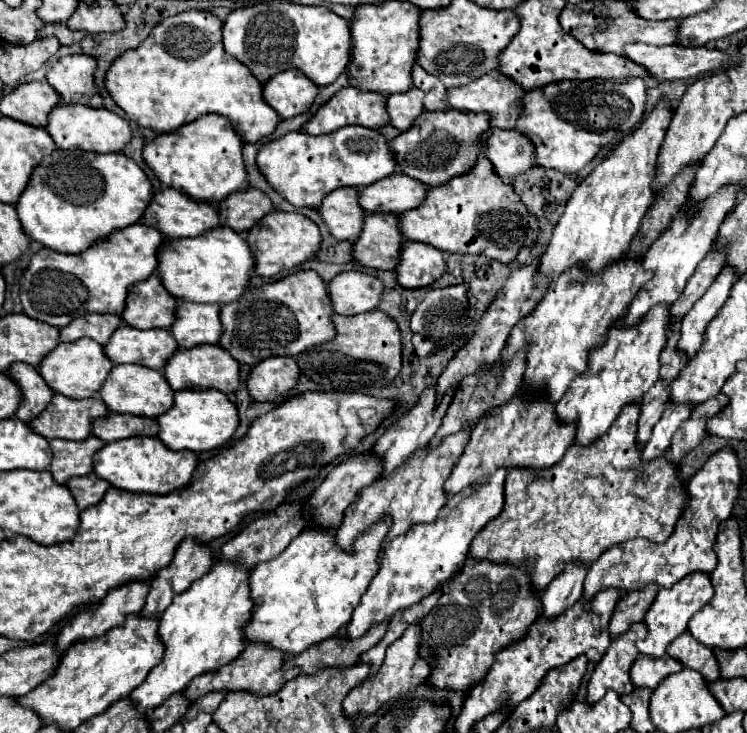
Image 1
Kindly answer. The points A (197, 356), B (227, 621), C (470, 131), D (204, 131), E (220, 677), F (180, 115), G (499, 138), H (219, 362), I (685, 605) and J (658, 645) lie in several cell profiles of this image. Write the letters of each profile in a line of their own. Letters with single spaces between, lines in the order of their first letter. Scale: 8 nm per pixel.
A H
B
C
D
E
F
G
I J

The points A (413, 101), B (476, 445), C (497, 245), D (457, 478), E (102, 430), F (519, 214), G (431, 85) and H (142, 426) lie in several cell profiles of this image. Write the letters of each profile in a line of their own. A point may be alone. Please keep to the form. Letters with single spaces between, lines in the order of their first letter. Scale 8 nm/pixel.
A
B D
C F
E H
G

